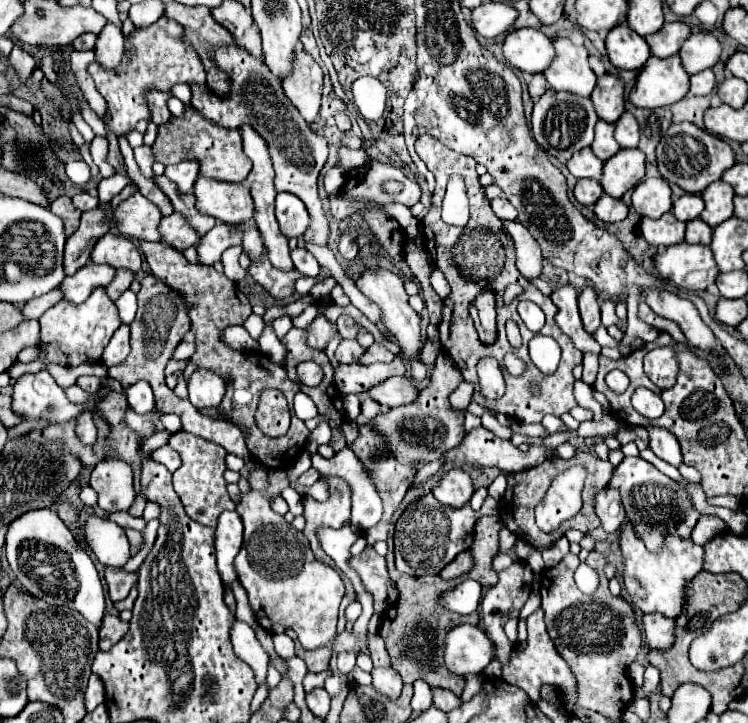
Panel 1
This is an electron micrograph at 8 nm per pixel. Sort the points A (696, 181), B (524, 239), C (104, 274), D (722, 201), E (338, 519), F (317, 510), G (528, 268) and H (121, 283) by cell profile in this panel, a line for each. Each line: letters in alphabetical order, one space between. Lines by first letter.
A
B G
C
D
E F
H

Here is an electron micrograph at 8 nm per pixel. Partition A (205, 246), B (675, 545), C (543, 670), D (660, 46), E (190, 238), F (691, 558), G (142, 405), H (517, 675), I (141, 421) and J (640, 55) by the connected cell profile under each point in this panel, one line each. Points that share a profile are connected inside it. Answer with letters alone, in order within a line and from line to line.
A
B F
C H
D
E
G
I
J

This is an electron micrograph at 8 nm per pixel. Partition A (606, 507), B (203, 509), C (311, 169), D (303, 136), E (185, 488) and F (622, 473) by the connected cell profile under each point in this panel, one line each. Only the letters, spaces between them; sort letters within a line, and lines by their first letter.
A
B E
C D
F

